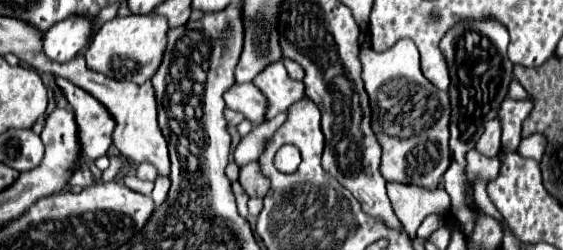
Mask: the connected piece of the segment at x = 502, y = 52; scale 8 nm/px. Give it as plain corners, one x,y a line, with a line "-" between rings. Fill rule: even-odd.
462,19
458,21
440,41
440,51
448,63
450,71
450,151
452,161
448,171
444,173
444,189
452,197
452,215
460,221
462,231
468,233
472,229
472,211
464,207
464,155
476,145
480,135
484,133
484,123
498,117
500,103
508,93
508,85
512,79
512,63
506,57
508,47
508,29
500,21
486,19

